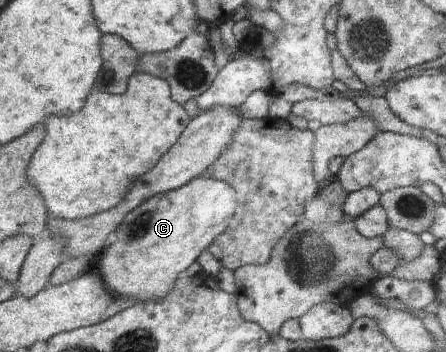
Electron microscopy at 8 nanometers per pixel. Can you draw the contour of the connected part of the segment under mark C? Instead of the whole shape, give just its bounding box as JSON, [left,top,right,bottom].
[100,176,236,302]

